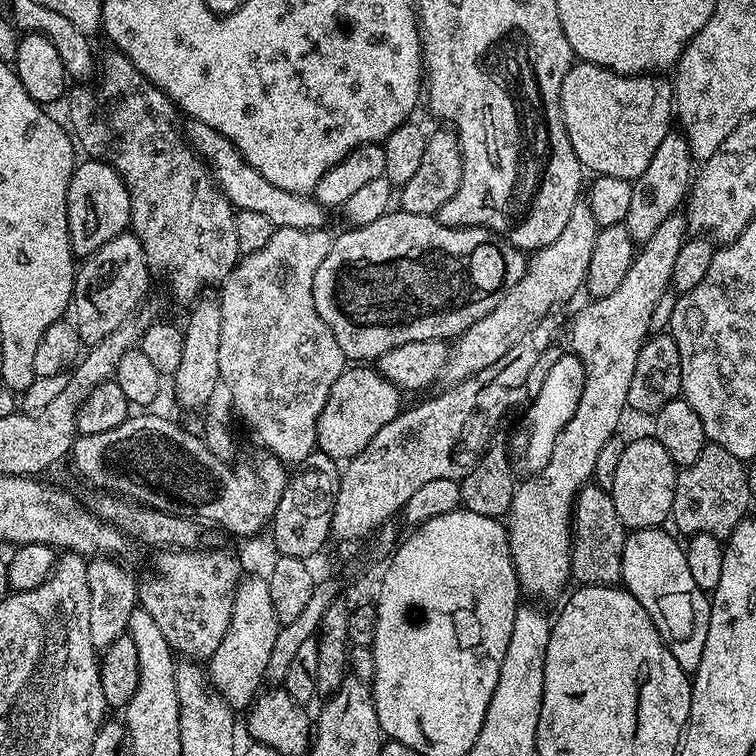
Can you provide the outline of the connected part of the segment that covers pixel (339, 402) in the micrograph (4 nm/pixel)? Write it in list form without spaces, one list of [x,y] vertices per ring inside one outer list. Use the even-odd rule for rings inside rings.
[[[348,366],[330,386],[330,398],[326,398],[326,406],[322,406],[322,414],[318,418],[316,431],[316,448],[325,452],[331,460],[347,462],[353,460],[366,446],[370,446],[370,438],[386,426],[386,422],[394,422],[394,418],[402,411],[402,393],[385,376],[372,366]]]

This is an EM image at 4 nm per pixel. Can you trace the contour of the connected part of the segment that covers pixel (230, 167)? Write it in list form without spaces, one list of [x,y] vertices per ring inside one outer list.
[[[194,119],[187,121],[188,125],[183,125],[182,131],[192,146],[193,152],[208,165],[213,180],[220,185],[227,200],[232,201],[232,207],[236,210],[254,210],[254,214],[266,214],[270,222],[276,228],[298,228],[310,230],[311,228],[324,228],[325,209],[321,208],[317,200],[311,195],[282,190],[282,186],[274,186],[274,182],[266,182],[250,162],[236,149],[214,126],[206,126],[202,122]]]

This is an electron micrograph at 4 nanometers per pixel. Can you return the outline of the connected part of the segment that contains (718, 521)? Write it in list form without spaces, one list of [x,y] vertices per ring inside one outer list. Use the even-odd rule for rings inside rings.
[[[709,442],[694,462],[677,471],[670,520],[676,523],[675,531],[684,538],[699,532],[727,538],[749,515],[748,503],[751,500],[754,500],[754,493],[748,485],[745,461],[734,458],[730,450],[722,450],[722,446]]]

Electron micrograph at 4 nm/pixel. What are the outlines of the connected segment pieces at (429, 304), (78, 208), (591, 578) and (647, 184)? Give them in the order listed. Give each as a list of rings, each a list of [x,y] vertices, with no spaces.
[[[390,210],[382,218],[377,218],[366,226],[349,227],[347,231],[333,239],[330,254],[326,254],[326,258],[322,258],[322,266],[318,266],[318,274],[314,274],[314,306],[318,310],[322,322],[326,322],[326,326],[330,326],[330,330],[334,334],[334,342],[338,342],[338,346],[342,346],[342,354],[352,362],[375,362],[379,356],[386,354],[386,350],[394,350],[394,346],[406,346],[406,342],[422,342],[423,340],[448,342],[461,336],[470,326],[474,326],[474,322],[478,322],[478,318],[486,318],[486,314],[490,314],[490,310],[494,310],[494,306],[498,306],[498,302],[502,302],[506,290],[510,286],[514,286],[518,282],[518,278],[522,278],[526,267],[525,253],[521,252],[519,248],[515,248],[513,244],[506,243],[505,237],[501,233],[493,232],[492,229],[483,226],[452,228],[449,224],[438,222],[435,216]]]
[[[88,158],[77,163],[67,193],[68,229],[73,256],[83,258],[94,254],[94,250],[106,246],[110,238],[129,231],[132,219],[128,188],[124,184],[124,179],[105,161]]]
[[[595,482],[585,484],[572,509],[571,579],[580,586],[593,584],[610,588],[619,585],[625,535],[622,518],[618,518],[618,510],[614,510],[611,491],[599,488]]]
[[[670,130],[666,138],[662,138],[662,146],[654,150],[654,158],[650,158],[646,170],[637,180],[631,181],[630,210],[626,214],[623,224],[630,230],[633,240],[643,242],[666,222],[666,218],[677,211],[676,208],[685,203],[694,180],[694,161],[688,139],[679,130]]]

